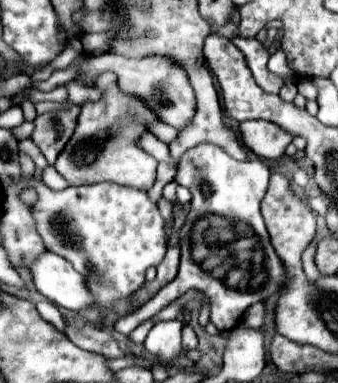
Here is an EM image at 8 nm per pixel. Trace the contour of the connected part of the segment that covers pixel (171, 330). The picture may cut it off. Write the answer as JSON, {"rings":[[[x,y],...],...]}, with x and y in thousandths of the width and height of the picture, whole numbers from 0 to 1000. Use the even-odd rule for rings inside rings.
{"rings":[[[464,836],[423,898],[476,945],[512,945],[536,930],[536,856],[536,836]]]}

